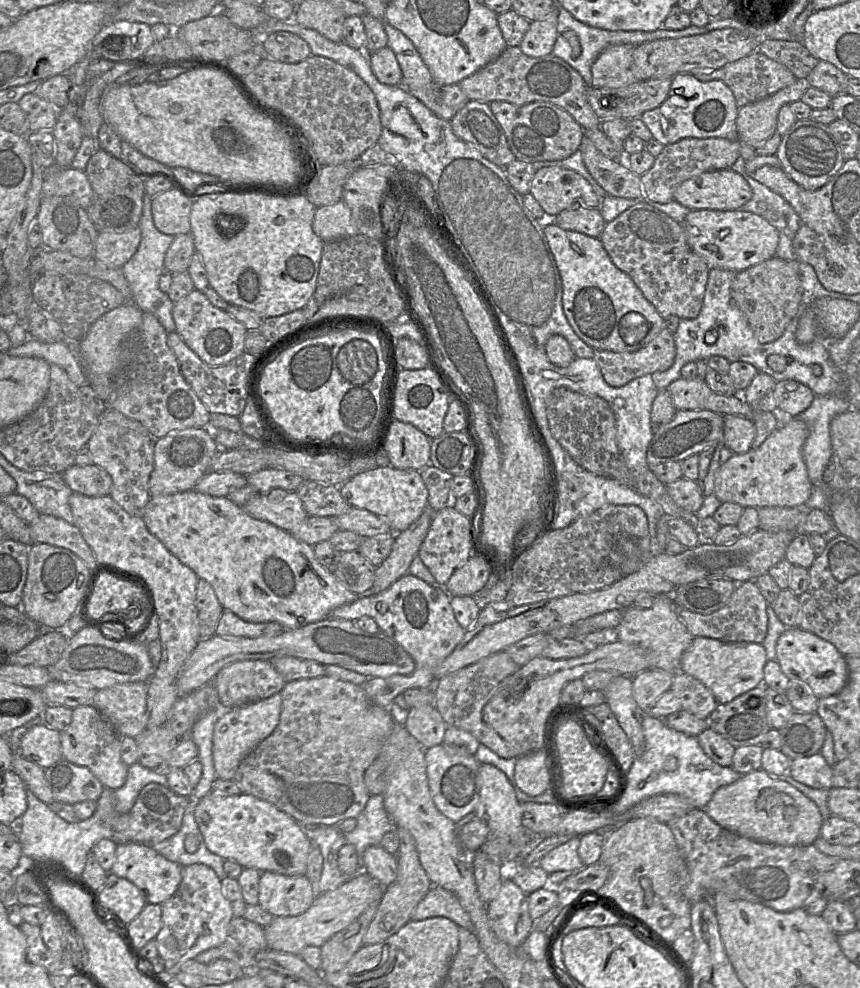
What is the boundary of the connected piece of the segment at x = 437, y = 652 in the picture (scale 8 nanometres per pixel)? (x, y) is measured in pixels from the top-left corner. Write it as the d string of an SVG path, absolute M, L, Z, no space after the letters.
M407 574L379 594L365 594L335 608L330 618L355 621L363 616L373 618L384 634L395 640L415 661L415 670L408 675L368 678L362 685L370 701L388 709L394 698L411 688L433 688L435 669L462 641L465 629L457 622L450 604L451 596L443 586L431 586Z

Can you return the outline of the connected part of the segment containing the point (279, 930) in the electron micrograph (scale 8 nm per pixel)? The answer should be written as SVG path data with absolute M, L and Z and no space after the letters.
M365 871L350 877L336 889L317 896L304 913L274 917L268 926L263 927L268 948L299 955L307 946L321 947L357 919L372 902L380 901L385 888Z

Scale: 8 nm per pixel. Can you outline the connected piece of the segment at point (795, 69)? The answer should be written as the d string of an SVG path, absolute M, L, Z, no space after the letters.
M767 39L758 51L784 65L797 79L805 79L819 62L801 41Z

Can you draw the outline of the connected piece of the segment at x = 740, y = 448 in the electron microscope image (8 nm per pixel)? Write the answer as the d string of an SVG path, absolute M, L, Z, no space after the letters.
M734 414L723 415L723 420L722 445L735 454L749 451L756 435L753 421Z

